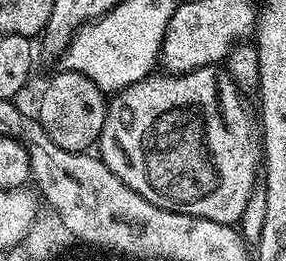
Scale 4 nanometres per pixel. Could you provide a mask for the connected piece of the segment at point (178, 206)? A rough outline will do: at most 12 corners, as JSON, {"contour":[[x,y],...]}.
{"contour":[[217,65],[108,98],[101,161],[155,207],[236,226],[263,161]]}

